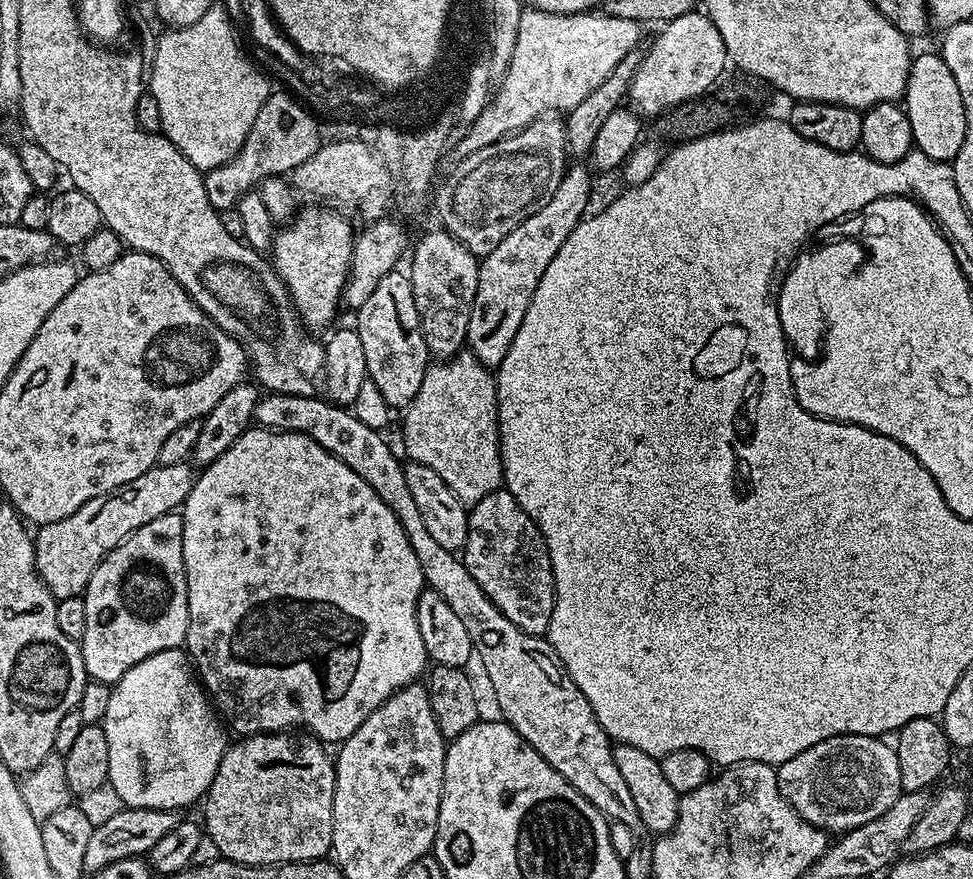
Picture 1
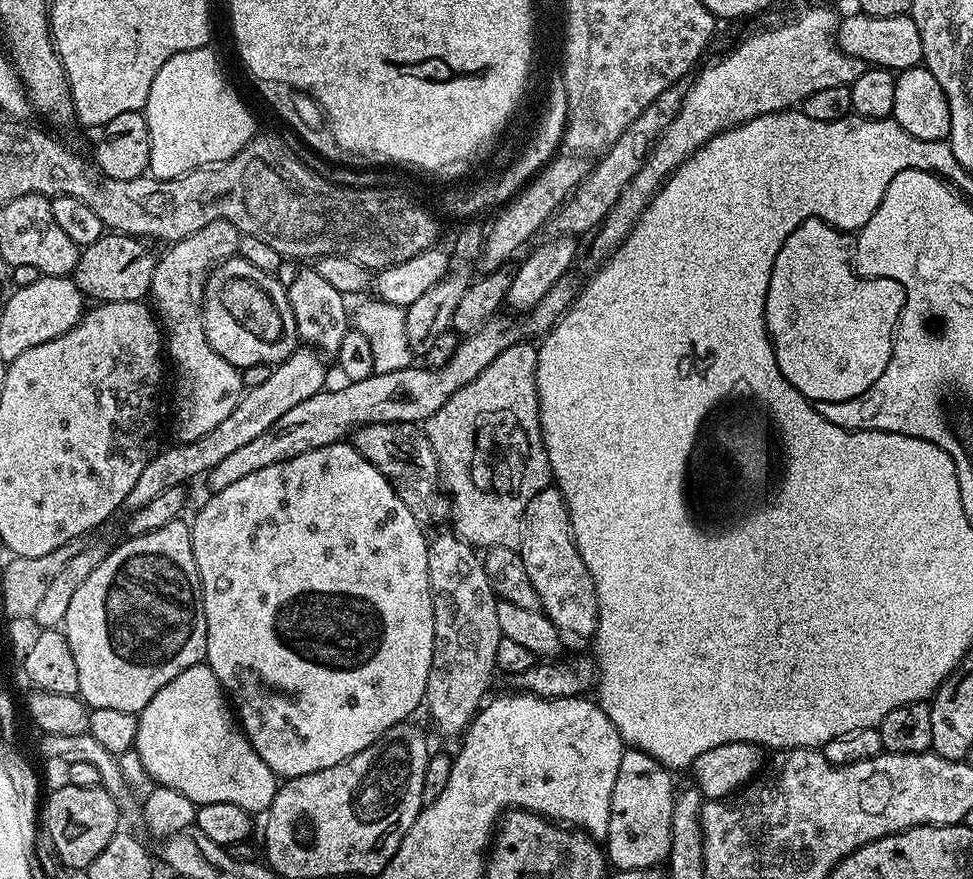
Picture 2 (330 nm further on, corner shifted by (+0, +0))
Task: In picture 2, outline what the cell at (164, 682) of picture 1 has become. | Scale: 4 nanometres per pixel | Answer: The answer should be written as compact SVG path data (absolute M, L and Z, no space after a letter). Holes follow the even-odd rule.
M208 663L190 666L182 670L178 678L166 682L166 686L162 686L162 690L158 690L154 698L150 698L136 720L134 748L141 758L146 774L159 787L178 790L178 794L186 794L186 798L190 798L197 806L210 802L230 802L250 814L267 813L278 787L278 777L270 770L270 766L266 766L266 762L262 762L262 758L258 758L254 746L244 735L244 730L230 707L225 688L220 685L219 678Z

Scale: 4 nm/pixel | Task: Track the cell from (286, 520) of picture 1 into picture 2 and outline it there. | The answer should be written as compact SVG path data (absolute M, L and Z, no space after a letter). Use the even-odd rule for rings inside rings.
M341 442L322 446L318 450L310 450L306 454L298 454L286 462L274 462L274 466L266 466L262 470L254 470L254 474L246 474L246 478L234 482L231 486L226 486L226 490L212 492L209 497L209 500L201 506L200 513L193 520L190 520L194 562L200 575L200 602L204 609L206 634L208 635L206 663L214 670L214 674L220 680L220 685L230 693L231 699L234 701L235 711L238 713L238 723L243 728L248 741L254 746L258 758L262 758L262 762L266 762L266 766L270 766L270 770L280 778L314 774L314 770L326 770L326 766L338 766L338 762L366 750L366 746L370 746L383 738L386 730L390 730L395 724L405 723L411 717L408 715L416 707L421 707L424 704L426 682L430 678L430 666L434 658L434 606L432 605L430 574L428 573L429 537L424 536L425 529L416 521L414 514L410 514L406 502L402 502L402 498L398 498L398 494L392 489L388 479L360 451L352 447L351 443Z

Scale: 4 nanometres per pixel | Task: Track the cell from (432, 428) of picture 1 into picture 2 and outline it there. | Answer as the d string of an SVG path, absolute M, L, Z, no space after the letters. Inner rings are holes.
M521 342L502 350L502 354L498 354L498 358L494 358L494 362L490 362L490 366L486 366L486 370L482 370L482 374L478 374L478 378L474 378L474 382L462 386L462 390L455 392L446 402L446 406L442 406L442 410L435 412L426 421L426 435L434 450L434 458L440 467L440 479L450 501L451 527L457 536L461 536L465 542L477 550L489 548L519 549L520 533L524 530L524 511L526 506L530 506L530 498L534 498L534 494L538 494L543 488L549 487L553 483L552 471L548 465L548 455L544 449L544 439L540 433L540 411L536 397L536 367L538 366L536 349L535 343Z

